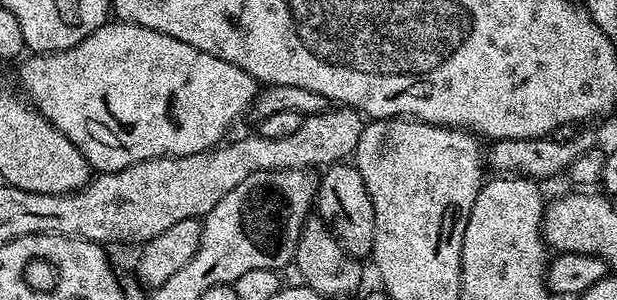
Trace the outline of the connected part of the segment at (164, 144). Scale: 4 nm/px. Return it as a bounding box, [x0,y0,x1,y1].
[18,18,260,174]

